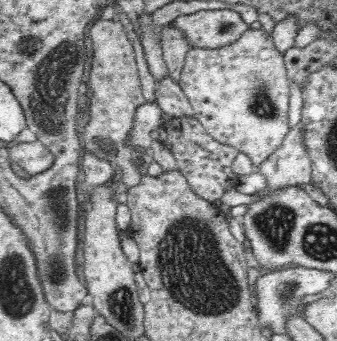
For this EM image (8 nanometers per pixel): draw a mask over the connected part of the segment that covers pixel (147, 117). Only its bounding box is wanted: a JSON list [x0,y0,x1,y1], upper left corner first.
[131,100,163,150]

